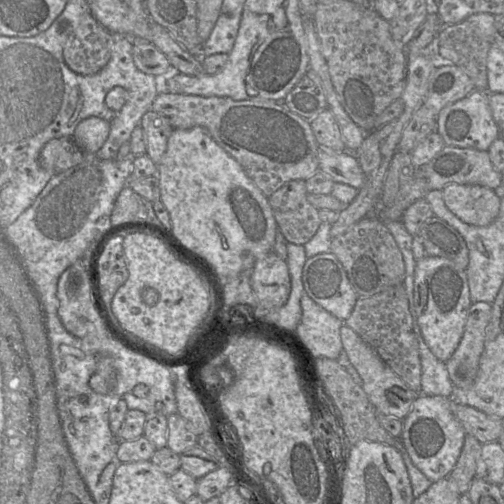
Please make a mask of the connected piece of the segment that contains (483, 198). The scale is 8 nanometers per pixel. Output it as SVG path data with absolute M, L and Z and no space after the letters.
M448 184L442 192L447 208L469 225L488 226L499 214L501 198L488 187Z

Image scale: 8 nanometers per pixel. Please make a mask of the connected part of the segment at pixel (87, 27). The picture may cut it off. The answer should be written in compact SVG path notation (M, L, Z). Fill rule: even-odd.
M85 13L65 44L64 61L77 74L96 74L109 62L114 40L113 33Z

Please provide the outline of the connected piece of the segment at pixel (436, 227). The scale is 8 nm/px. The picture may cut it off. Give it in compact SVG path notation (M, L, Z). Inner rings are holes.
M435 216L427 220L413 236L412 251L416 261L443 257L465 271L469 263L469 251L460 233Z

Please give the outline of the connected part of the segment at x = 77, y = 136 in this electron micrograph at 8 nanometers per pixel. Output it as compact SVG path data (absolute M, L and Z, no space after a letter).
M98 117L82 120L74 130L74 143L86 154L95 154L106 141L110 122Z

